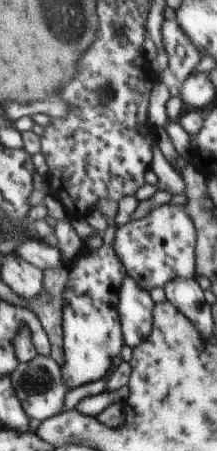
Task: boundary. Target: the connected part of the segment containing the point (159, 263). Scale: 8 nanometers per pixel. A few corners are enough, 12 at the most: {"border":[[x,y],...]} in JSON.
{"border":[[164,204],[112,247],[146,290],[197,277],[196,229]]}

